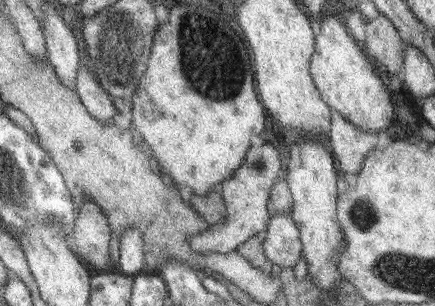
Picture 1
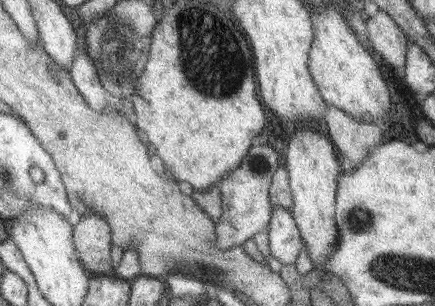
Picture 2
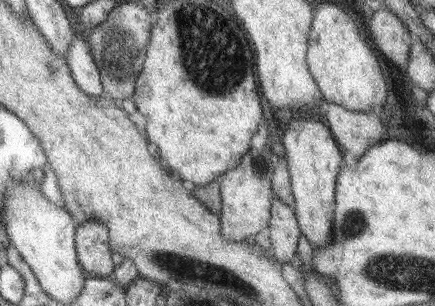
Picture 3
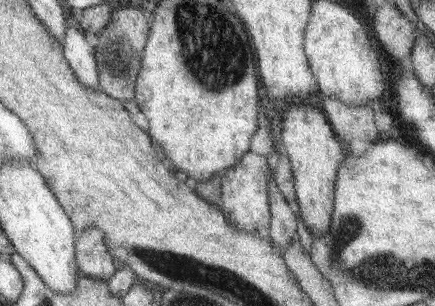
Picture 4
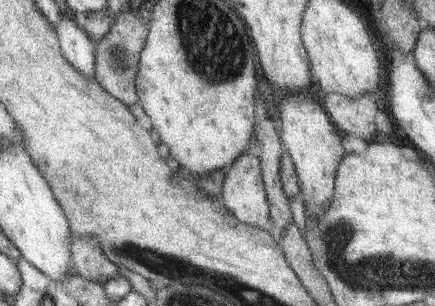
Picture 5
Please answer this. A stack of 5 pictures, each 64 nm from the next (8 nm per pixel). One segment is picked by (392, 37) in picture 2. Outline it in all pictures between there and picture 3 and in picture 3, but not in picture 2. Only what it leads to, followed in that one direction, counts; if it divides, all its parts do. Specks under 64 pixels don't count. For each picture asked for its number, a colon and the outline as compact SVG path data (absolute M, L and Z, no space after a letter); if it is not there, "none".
3: M383 6L371 18L369 32L373 36L373 42L377 42L377 48L381 50L381 54L385 54L387 60L395 62L401 70L405 70L409 62L411 44L417 42L417 36L413 36L407 30L401 18L397 18L387 6Z

